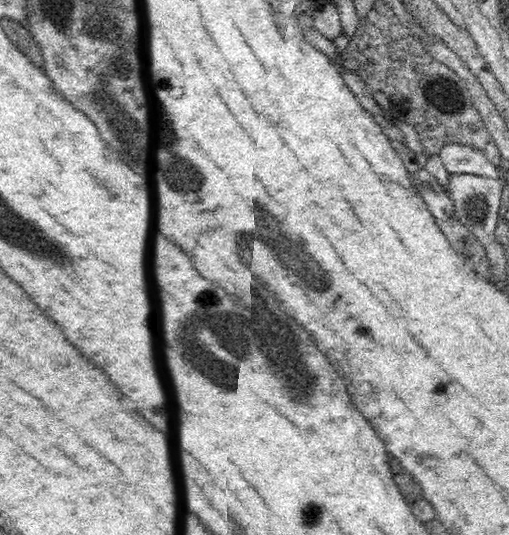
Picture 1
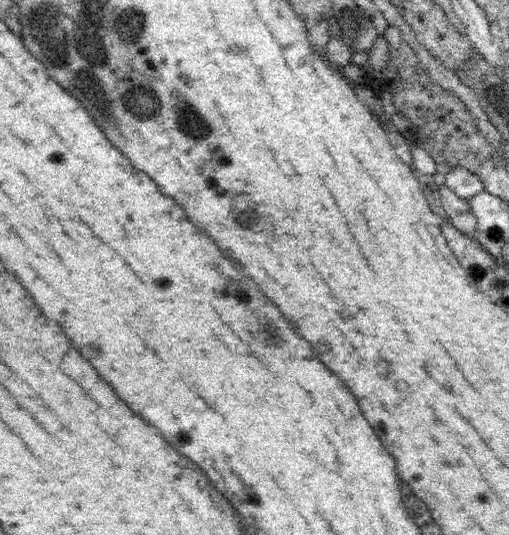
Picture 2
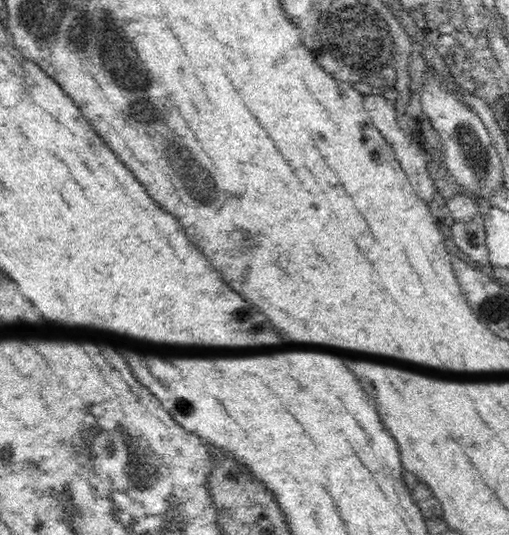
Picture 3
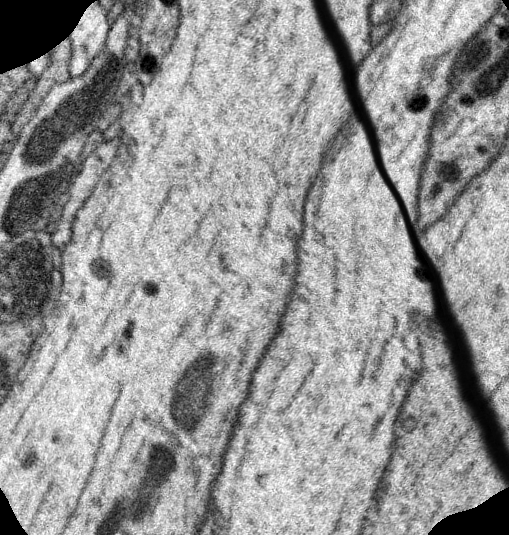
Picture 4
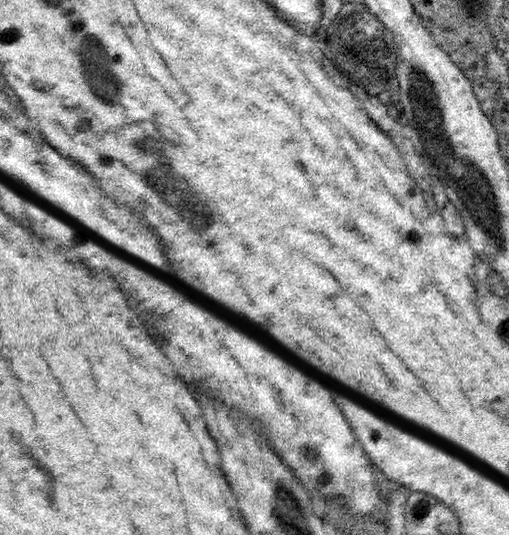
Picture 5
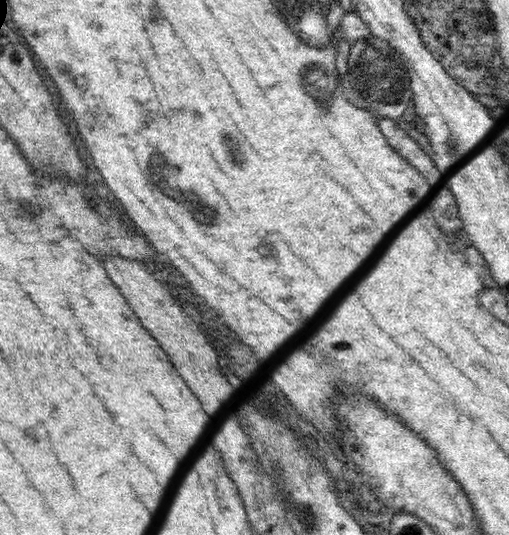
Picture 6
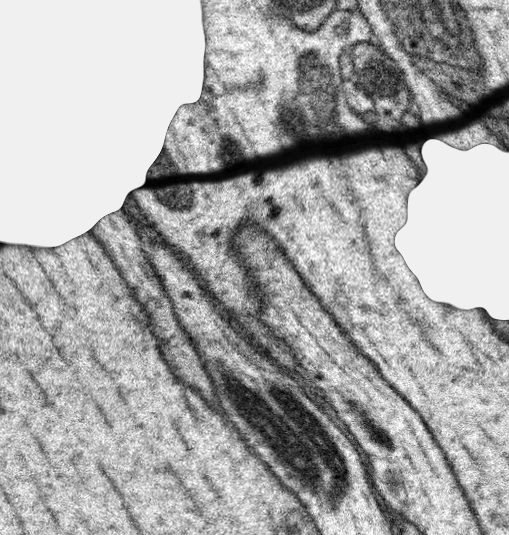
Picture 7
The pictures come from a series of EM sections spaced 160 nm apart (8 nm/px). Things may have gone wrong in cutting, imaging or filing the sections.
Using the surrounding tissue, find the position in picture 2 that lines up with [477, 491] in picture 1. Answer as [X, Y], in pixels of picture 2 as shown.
[483, 506]

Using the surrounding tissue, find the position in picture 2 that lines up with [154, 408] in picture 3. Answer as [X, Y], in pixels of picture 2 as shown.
[154, 432]

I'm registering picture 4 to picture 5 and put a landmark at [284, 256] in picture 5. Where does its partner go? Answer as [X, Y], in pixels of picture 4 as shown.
[229, 245]

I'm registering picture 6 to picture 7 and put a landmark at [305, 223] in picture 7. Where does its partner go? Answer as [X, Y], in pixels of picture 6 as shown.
[332, 261]

